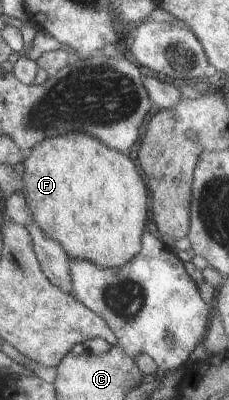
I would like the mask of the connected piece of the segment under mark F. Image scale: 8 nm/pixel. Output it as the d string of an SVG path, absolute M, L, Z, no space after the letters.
M72 132L69 134L60 134L52 137L47 137L43 142L36 144L30 155L24 160L24 173L22 175L21 189L26 198L26 210L34 219L35 224L43 231L43 234L50 239L55 239L65 249L67 256L70 259L81 259L95 263L98 267L104 269L112 269L122 267L127 264L139 251L142 249L142 236L145 232L145 222L151 217L150 205L147 204L147 186L146 182L141 178L137 171L137 166L129 155L121 151L115 152L107 146L103 146L101 142L97 142L95 138L85 133Z

